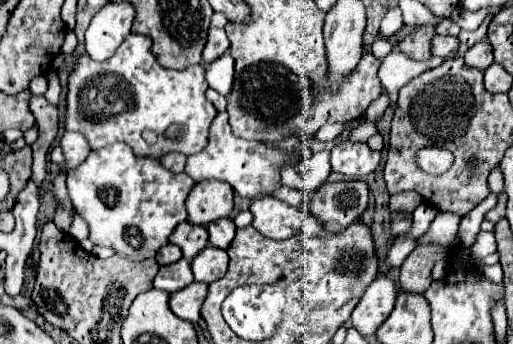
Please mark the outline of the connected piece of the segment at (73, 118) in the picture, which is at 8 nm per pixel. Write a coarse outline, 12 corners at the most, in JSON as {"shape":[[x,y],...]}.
{"shape":[[130,33],[68,75],[64,131],[90,149],[188,157],[214,105],[202,65]]}

